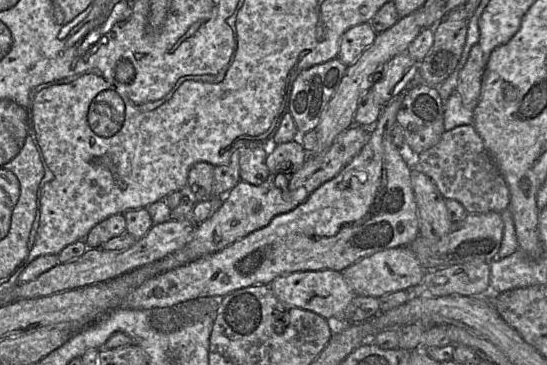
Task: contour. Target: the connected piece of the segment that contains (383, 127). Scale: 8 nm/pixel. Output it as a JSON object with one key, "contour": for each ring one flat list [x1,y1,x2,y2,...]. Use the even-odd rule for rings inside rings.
{"contour":[[404,92,383,106,371,137,361,151,304,202,287,213,275,216,265,227,251,232,220,251,148,279,130,292,120,307,151,310,201,297,224,297,237,289,270,285,276,277,292,272,326,269,342,272,363,257,391,248,407,247,419,235,419,219,411,181,411,159,406,161,403,150,392,141,392,128,397,122,403,94]]}

